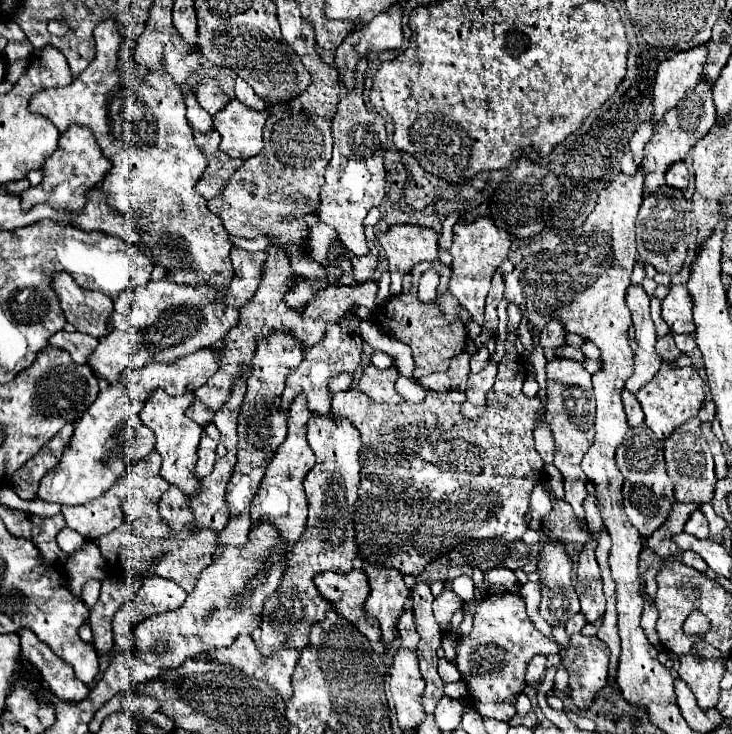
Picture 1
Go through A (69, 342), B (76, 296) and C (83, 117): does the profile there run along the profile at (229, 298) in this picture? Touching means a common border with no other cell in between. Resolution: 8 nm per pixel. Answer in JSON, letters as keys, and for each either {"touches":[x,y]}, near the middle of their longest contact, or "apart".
{"A":{"touches":[93,351]},"B":{"touches":[108,322]},"C":{"touches":[205,281]}}

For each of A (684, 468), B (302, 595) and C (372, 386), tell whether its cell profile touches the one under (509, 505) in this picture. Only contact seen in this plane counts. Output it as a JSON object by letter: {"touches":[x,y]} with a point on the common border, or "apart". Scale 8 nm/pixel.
{"A":"apart","B":{"touches":[359,474]},"C":{"touches":[376,400]}}

